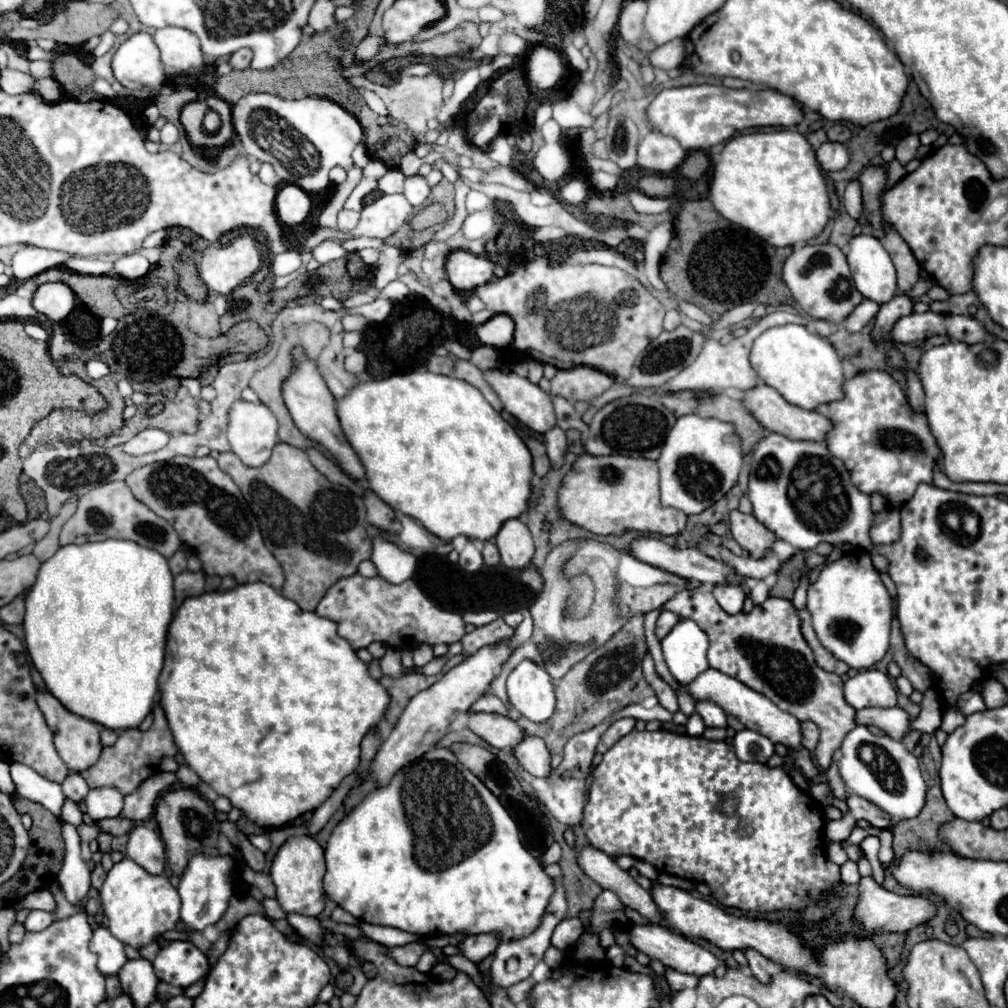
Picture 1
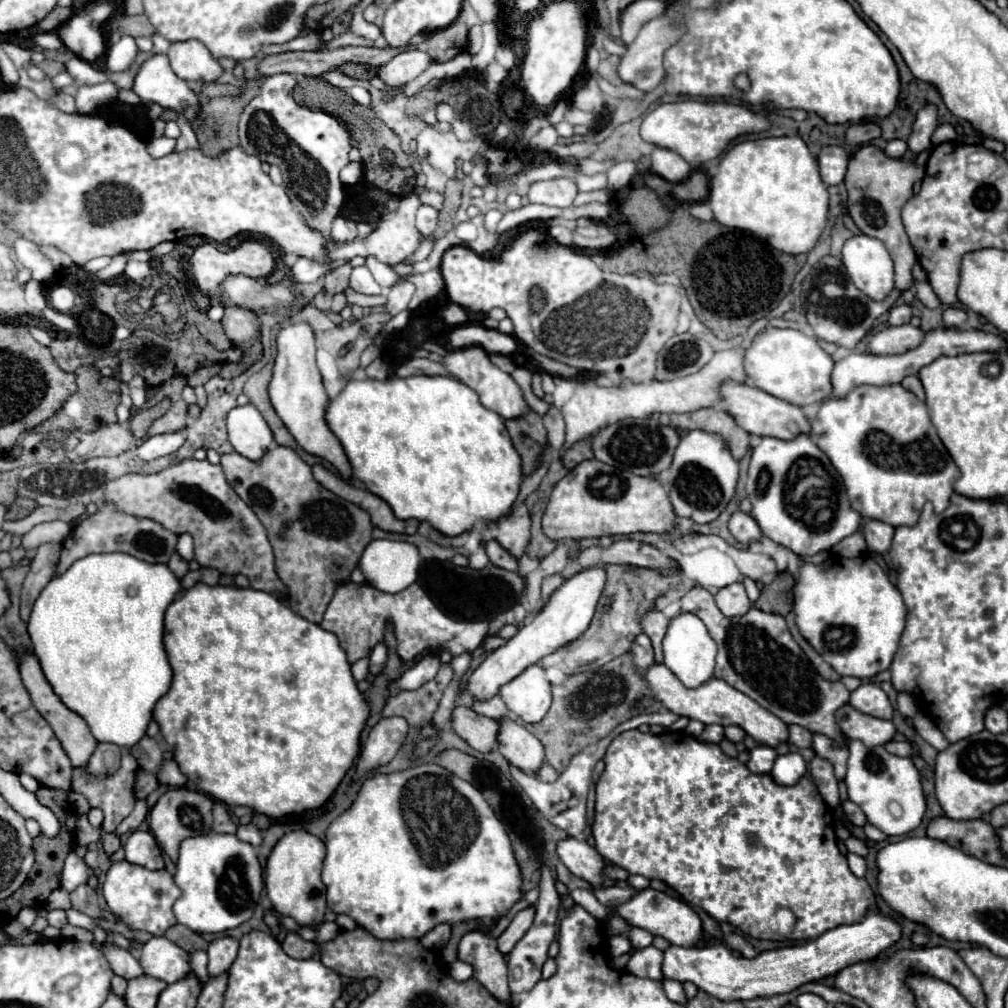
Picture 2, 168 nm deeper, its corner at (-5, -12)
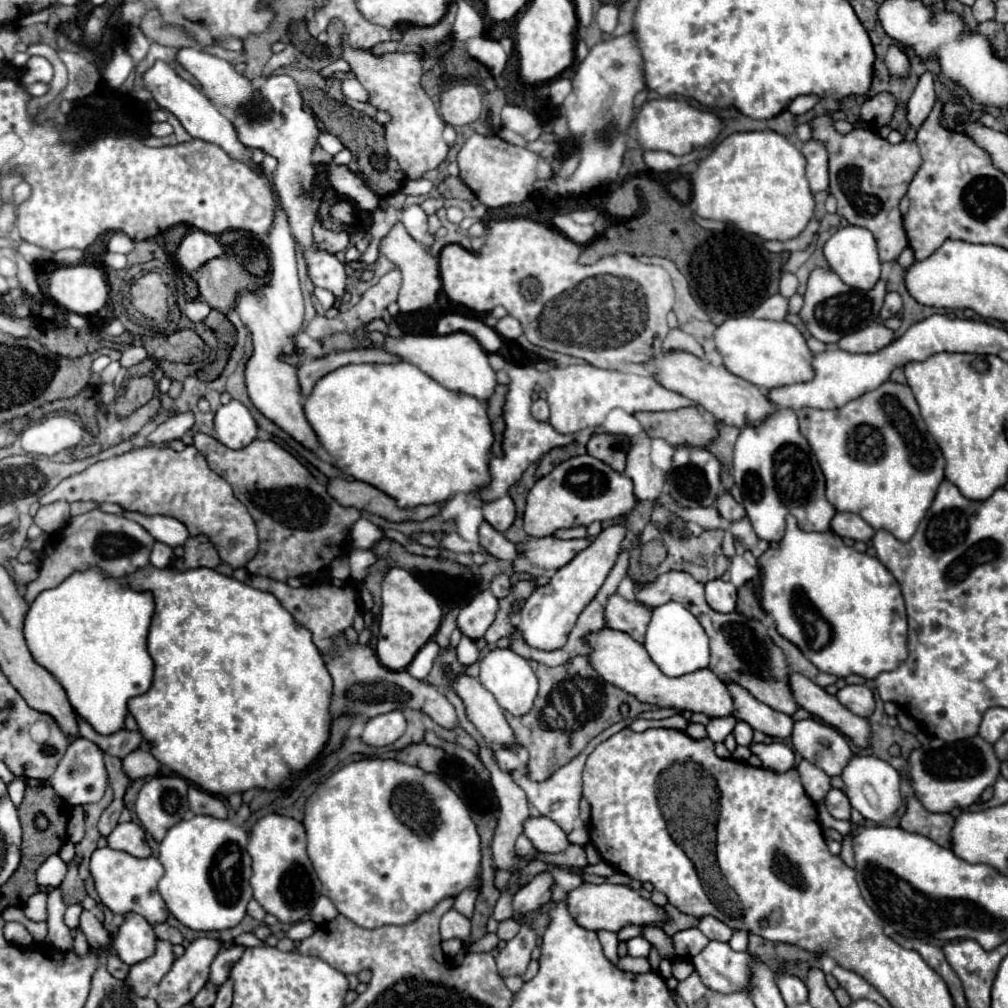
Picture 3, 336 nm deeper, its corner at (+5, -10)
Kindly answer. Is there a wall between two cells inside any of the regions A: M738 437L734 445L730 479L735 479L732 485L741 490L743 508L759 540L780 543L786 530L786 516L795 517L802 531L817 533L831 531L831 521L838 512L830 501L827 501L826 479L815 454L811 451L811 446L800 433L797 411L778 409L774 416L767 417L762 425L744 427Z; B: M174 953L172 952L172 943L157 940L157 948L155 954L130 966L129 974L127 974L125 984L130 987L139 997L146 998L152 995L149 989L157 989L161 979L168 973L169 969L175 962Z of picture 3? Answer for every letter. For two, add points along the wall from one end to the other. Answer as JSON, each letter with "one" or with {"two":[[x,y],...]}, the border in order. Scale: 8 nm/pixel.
{"A":"one","B":"one"}

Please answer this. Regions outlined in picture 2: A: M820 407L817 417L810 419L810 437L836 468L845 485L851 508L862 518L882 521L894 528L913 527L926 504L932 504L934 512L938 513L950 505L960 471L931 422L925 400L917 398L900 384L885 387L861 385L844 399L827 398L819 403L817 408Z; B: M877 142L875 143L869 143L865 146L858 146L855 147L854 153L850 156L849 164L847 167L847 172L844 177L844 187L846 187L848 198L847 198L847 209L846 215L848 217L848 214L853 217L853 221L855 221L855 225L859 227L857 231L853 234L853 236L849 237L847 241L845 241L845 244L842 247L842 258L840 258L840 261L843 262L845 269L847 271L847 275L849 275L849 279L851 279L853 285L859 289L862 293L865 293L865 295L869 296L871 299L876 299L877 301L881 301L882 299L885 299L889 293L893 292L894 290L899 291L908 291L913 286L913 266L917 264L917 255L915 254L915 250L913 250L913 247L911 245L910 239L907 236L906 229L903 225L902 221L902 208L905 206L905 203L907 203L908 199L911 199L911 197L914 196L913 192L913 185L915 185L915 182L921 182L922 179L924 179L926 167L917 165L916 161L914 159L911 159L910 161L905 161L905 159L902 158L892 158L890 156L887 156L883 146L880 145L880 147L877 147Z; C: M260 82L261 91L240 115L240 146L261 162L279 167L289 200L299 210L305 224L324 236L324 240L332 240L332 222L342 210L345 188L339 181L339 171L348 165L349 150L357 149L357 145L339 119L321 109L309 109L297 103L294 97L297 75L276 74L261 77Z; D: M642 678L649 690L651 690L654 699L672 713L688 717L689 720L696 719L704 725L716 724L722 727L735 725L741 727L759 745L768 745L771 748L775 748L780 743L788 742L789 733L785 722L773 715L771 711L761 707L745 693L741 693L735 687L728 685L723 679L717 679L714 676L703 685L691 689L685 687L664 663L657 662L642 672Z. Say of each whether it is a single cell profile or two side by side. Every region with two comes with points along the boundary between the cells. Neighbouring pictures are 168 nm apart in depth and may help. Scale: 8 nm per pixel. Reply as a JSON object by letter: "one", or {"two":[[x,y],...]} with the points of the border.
{"A":"one","B":{"two":[[859,232],[878,238],[883,243],[893,264],[895,289]]},"C":"one","D":"one"}

